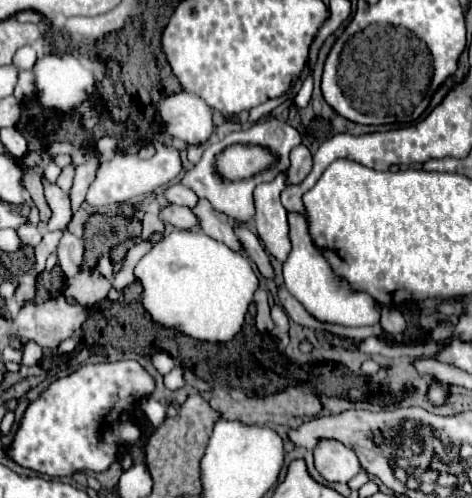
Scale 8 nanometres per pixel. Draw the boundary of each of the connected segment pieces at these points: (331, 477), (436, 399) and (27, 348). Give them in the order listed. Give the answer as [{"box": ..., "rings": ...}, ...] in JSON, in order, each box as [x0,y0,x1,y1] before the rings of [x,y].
[{"box":[315,440,361,482],"rings":[[[321,440],[317,444],[315,466],[329,482],[349,482],[361,470],[357,454],[333,440]]]},{"box":[427,378,451,406],"rings":[[[433,378],[431,386],[429,386],[429,392],[427,392],[427,400],[429,400],[433,406],[443,406],[443,404],[447,404],[447,400],[449,400],[449,388],[451,388],[449,384]]]},{"box":[22,341,42,366],"rings":[[[27,341],[23,348],[22,363],[26,366],[38,365],[42,357],[42,348],[33,341]]]}]

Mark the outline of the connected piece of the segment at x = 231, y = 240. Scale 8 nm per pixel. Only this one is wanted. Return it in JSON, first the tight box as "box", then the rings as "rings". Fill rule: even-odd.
{"box":[191,198,243,252],"rings":[[[199,198],[199,202],[191,210],[197,216],[199,226],[205,234],[209,234],[215,240],[225,242],[233,250],[243,252],[243,248],[241,248],[241,244],[233,232],[233,224],[229,224],[229,218],[223,212],[217,212],[205,198]]]}

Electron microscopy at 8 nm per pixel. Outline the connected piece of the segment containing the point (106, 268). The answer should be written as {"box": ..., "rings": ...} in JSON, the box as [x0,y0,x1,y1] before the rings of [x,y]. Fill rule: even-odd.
{"box":[95,254,113,278],"rings":[[[103,254],[103,256],[97,260],[95,270],[97,270],[99,274],[103,274],[105,278],[111,278],[111,276],[113,276],[113,260],[111,260],[111,256],[109,256],[109,254]]]}

